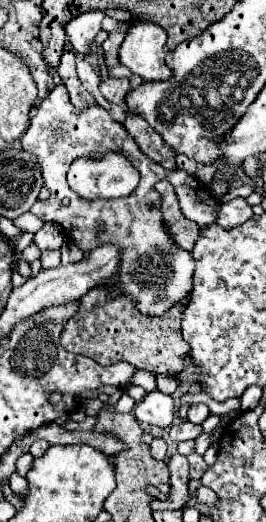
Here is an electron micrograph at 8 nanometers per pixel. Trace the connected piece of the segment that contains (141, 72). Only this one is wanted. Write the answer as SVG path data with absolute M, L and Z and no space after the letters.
M135 19L119 47L119 63L143 81L165 81L173 73L165 65L167 33L155 23Z

